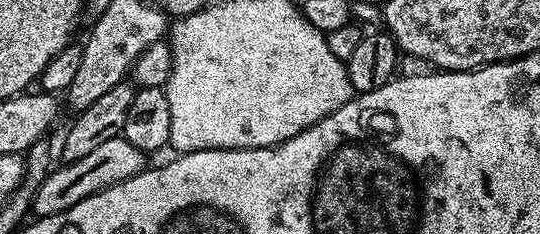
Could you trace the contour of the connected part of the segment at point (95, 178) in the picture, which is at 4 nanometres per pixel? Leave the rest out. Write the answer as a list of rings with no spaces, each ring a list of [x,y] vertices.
[[[120,137],[104,141],[102,145],[97,145],[97,149],[93,149],[93,153],[72,163],[64,162],[63,167],[56,166],[50,171],[33,197],[30,214],[42,217],[67,211],[73,205],[93,197],[98,191],[109,189],[144,170],[149,163],[147,159],[145,152],[137,149],[137,145],[131,145],[127,139]]]

